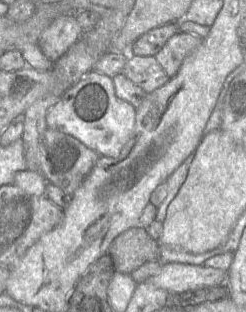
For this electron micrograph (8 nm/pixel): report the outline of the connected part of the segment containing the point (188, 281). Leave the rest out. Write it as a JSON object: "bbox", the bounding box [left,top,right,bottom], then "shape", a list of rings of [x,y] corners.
{"bbox":[148,263,228,294],"shape":[[[184,263],[162,265],[160,272],[148,281],[171,294],[203,287],[225,285],[228,271]]]}

